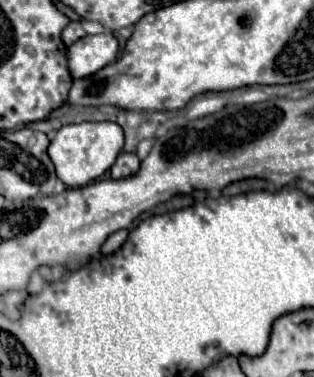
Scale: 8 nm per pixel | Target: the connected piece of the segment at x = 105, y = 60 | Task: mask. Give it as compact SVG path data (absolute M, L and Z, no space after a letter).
M112 34L84 36L68 48L68 68L74 78L84 78L114 62L116 56L118 40Z

